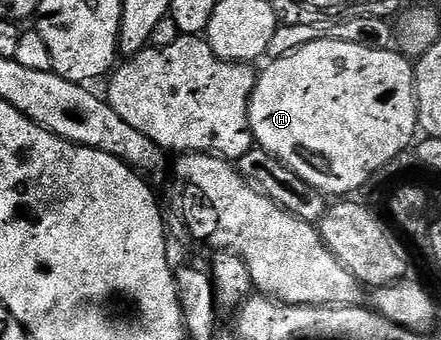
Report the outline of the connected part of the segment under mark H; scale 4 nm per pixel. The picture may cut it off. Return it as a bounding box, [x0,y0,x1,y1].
[249,38,419,196]

